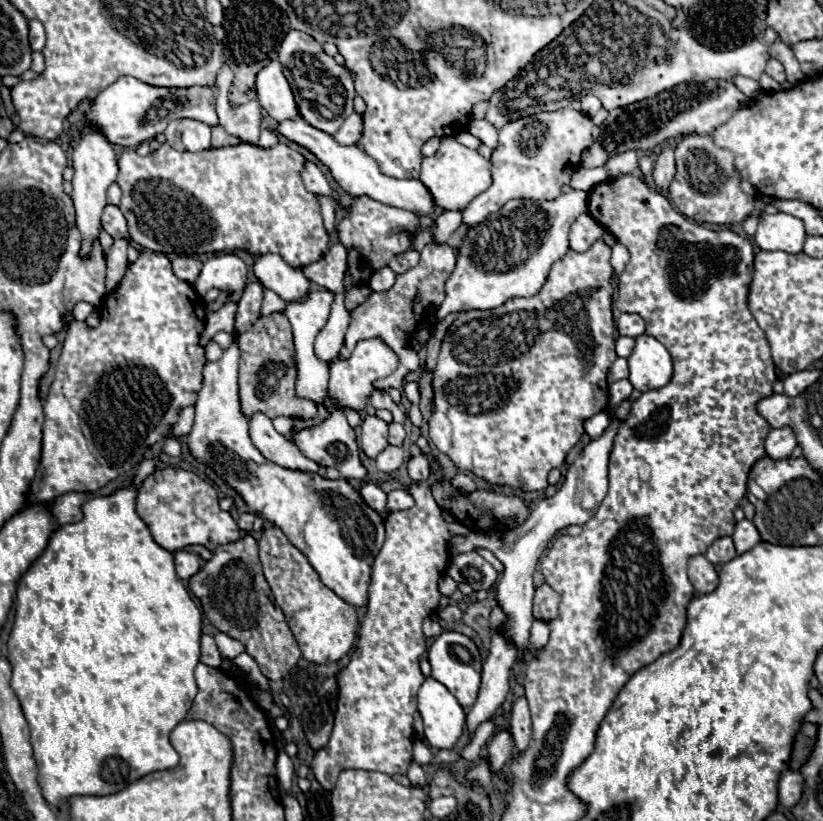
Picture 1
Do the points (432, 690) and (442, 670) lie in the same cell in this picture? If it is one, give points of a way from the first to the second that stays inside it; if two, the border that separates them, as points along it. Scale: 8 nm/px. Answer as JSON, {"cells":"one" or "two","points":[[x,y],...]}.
{"cells":"two","points":[[426,656],[431,664],[431,676],[441,682],[443,686],[446,686],[447,690],[457,698],[459,704],[467,710]]}

